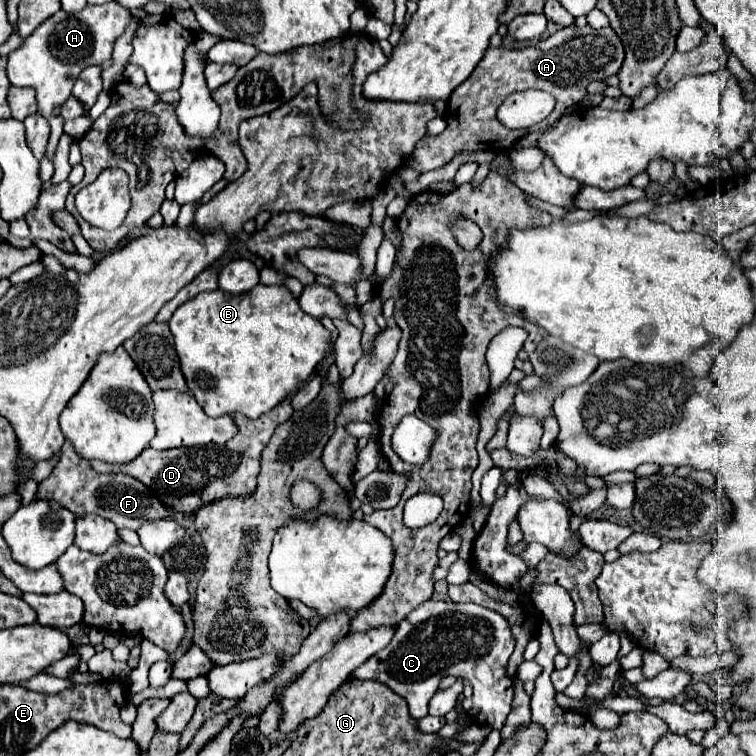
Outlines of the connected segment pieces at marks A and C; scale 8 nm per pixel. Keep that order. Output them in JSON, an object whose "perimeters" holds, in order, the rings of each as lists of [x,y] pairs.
{"perimeters":[[[[570,26],[558,30],[550,38],[538,42],[536,46],[528,46],[522,50],[504,50],[504,48],[490,46],[484,58],[474,68],[472,76],[452,92],[448,100],[448,110],[444,112],[444,118],[448,120],[448,128],[438,136],[422,138],[416,144],[412,158],[408,160],[408,166],[422,174],[444,166],[460,150],[508,152],[512,148],[512,142],[520,140],[526,134],[526,130],[524,128],[510,130],[496,118],[498,106],[504,102],[506,96],[528,88],[550,92],[556,98],[556,108],[546,118],[546,124],[552,124],[556,122],[556,118],[562,116],[562,112],[568,106],[576,106],[584,100],[586,86],[592,80],[600,80],[616,74],[622,66],[622,60],[624,60],[624,46],[612,28],[594,30],[590,26],[586,28]]],[[[428,600],[428,602],[420,604],[412,614],[408,614],[408,618],[404,618],[404,622],[398,624],[396,634],[394,634],[392,642],[386,646],[386,650],[380,650],[372,658],[368,658],[368,662],[364,662],[352,674],[352,678],[380,680],[380,682],[388,684],[400,696],[410,696],[408,698],[410,716],[418,720],[418,718],[426,716],[428,700],[436,694],[438,680],[452,674],[452,676],[458,676],[462,680],[468,680],[470,686],[474,688],[474,694],[470,698],[462,700],[466,714],[474,716],[474,720],[478,724],[488,724],[490,728],[502,728],[506,722],[506,716],[510,714],[510,704],[514,698],[512,682],[504,670],[512,650],[514,650],[514,638],[512,638],[510,626],[508,626],[506,618],[500,616],[498,612],[492,612],[484,606],[470,604],[470,602],[468,604],[454,604],[454,602],[442,602],[442,600]]]]}

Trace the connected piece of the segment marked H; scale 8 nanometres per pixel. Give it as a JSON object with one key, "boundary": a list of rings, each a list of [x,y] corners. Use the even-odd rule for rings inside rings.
{"boundary":[[[108,2],[102,6],[88,6],[80,14],[56,12],[44,24],[40,24],[24,44],[8,56],[8,78],[12,86],[30,86],[36,90],[38,112],[50,122],[52,134],[46,148],[46,156],[52,158],[60,136],[64,134],[64,118],[54,116],[54,108],[62,106],[72,94],[72,86],[78,74],[92,64],[102,64],[112,56],[114,42],[124,34],[132,14],[124,10],[118,2]]]}

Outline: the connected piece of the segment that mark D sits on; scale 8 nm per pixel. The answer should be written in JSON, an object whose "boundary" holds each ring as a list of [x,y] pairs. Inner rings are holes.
{"boundary":[[[284,400],[276,410],[252,420],[244,414],[234,414],[238,424],[238,434],[226,444],[208,444],[194,448],[172,448],[172,450],[154,450],[146,448],[136,460],[118,466],[118,472],[124,472],[148,488],[152,488],[164,504],[172,506],[176,512],[194,514],[202,504],[214,502],[224,496],[248,496],[256,488],[256,474],[260,472],[258,460],[260,452],[268,444],[276,426],[286,422],[294,414],[290,400]]]}

